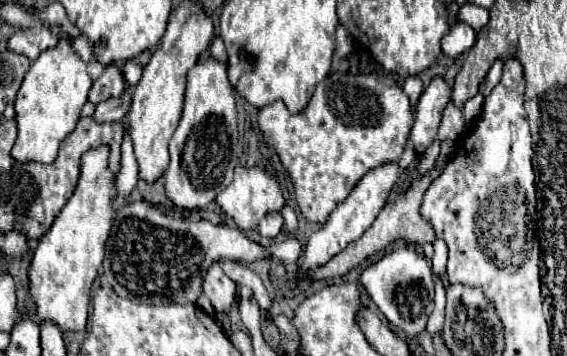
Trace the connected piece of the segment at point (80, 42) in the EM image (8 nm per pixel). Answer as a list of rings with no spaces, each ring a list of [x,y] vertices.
[[[84,35],[76,37],[72,45],[74,45],[74,49],[80,53],[80,57],[82,57],[86,63],[92,63],[92,61],[94,61],[94,49],[92,49],[92,43],[90,43]]]

